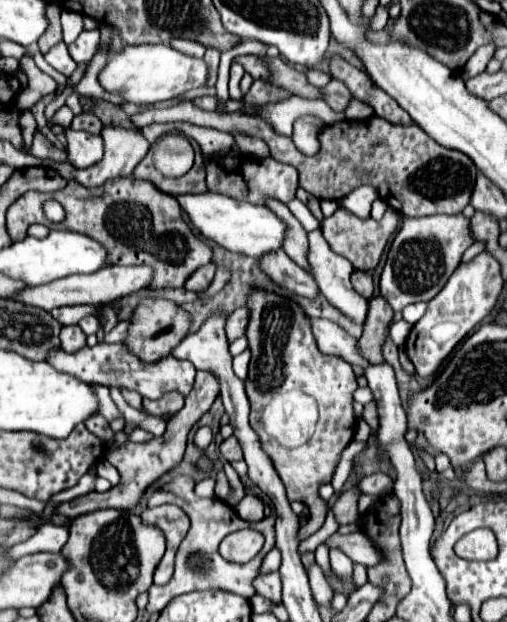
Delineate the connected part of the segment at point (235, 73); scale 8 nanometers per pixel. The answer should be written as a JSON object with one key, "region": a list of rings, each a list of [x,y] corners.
{"region":[[[232,65],[230,69],[230,97],[232,99],[242,99],[242,93],[240,93],[242,75],[244,75],[244,69],[240,69],[240,65]]]}

